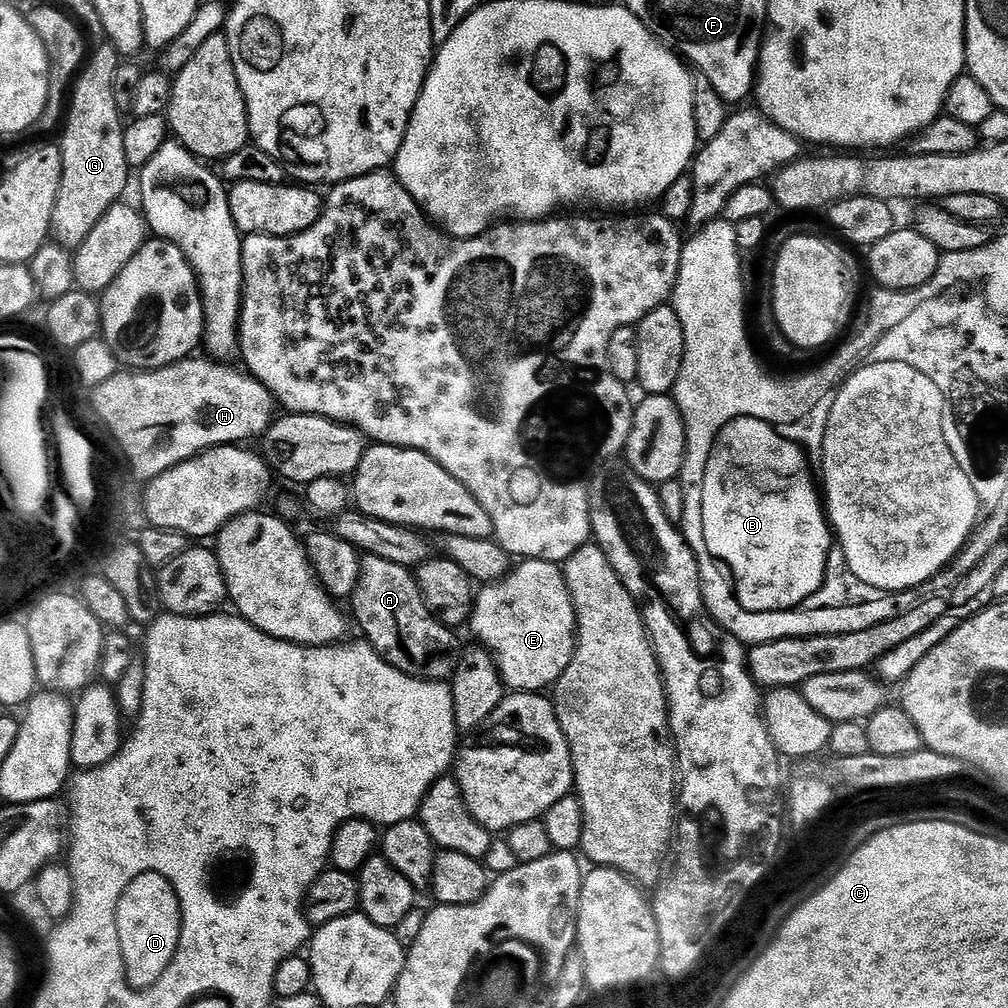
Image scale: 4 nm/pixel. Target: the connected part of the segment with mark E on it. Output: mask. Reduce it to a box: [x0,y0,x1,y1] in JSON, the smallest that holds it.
[471,559,576,694]

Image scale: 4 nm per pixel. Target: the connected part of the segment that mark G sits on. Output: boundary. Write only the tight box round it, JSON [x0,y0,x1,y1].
[50,42,130,250]

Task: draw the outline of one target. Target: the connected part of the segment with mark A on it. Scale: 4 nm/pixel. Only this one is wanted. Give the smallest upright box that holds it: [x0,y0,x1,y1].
[350,555,456,682]

